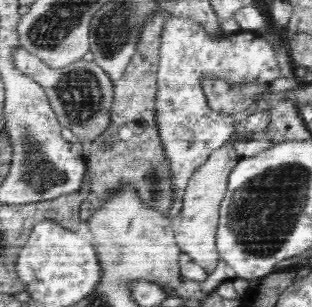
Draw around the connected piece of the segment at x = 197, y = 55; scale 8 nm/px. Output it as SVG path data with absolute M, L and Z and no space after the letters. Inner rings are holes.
M170 16L160 34L160 62L157 70L156 124L160 129L160 137L166 151L166 160L172 169L172 208L168 210L170 217L175 217L182 208L184 191L188 180L199 166L202 166L211 152L224 147L235 132L235 122L230 113L216 112L208 106L206 94L202 90L201 78L212 75L216 79L232 81L232 84L249 83L252 81L272 82L280 78L280 63L276 51L270 41L252 30L239 30L233 35L222 38L210 38L201 24L193 20L184 20Z

